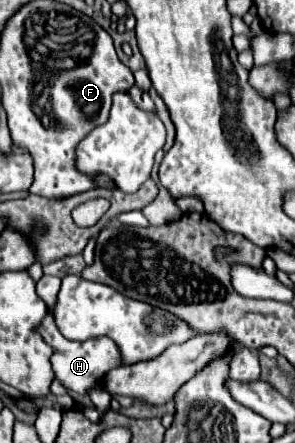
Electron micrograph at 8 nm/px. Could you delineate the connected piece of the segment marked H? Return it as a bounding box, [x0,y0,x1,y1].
[37,315,123,395]

